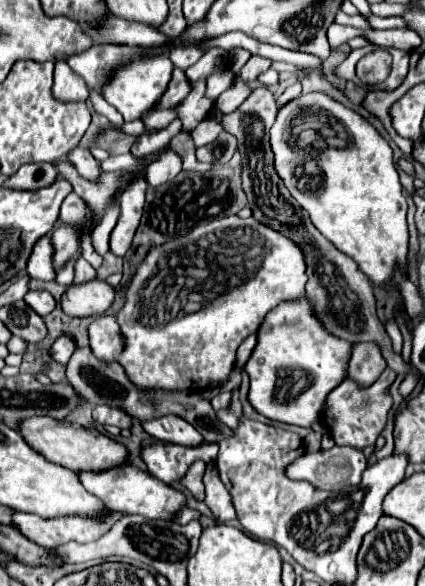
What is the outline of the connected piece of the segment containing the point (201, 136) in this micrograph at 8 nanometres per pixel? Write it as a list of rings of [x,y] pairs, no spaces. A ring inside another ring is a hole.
[[[208,118],[206,122],[200,122],[200,126],[192,132],[192,138],[196,146],[204,146],[204,144],[210,144],[214,138],[218,138],[220,132],[222,132],[220,122]]]

